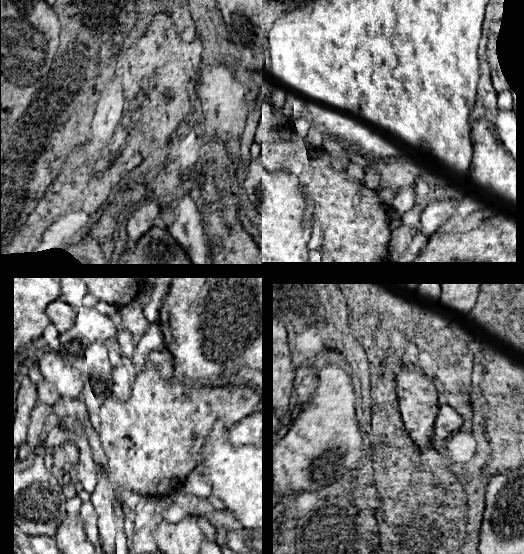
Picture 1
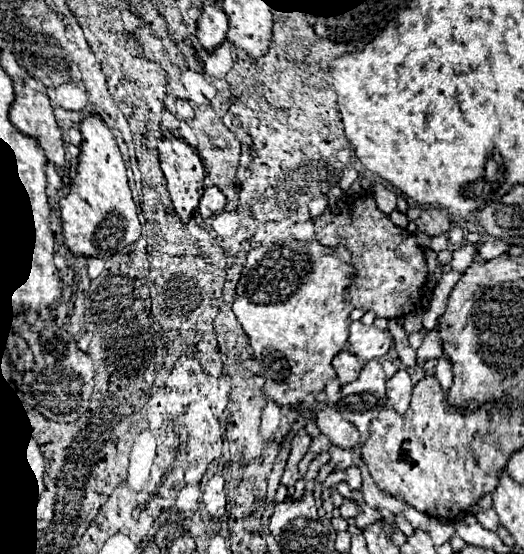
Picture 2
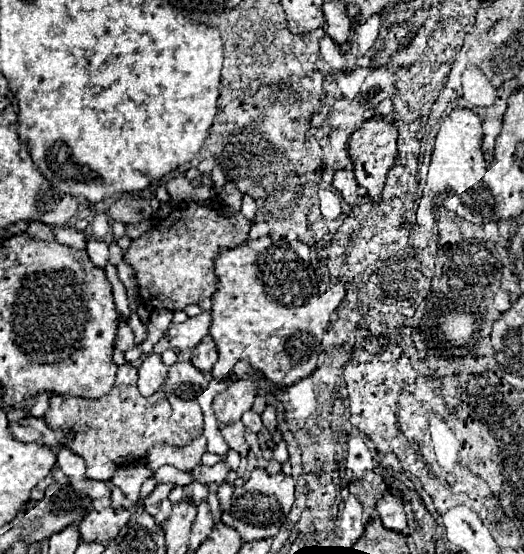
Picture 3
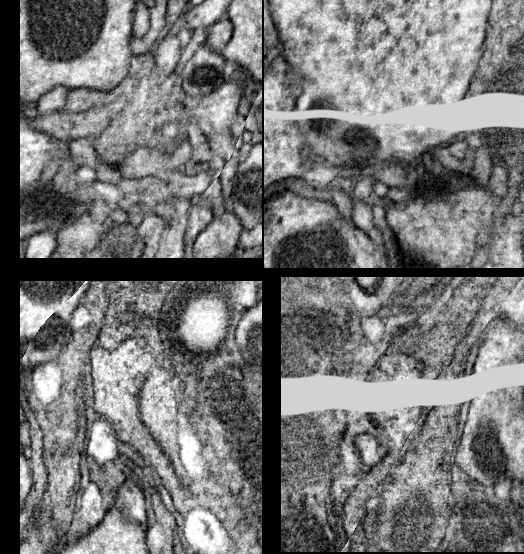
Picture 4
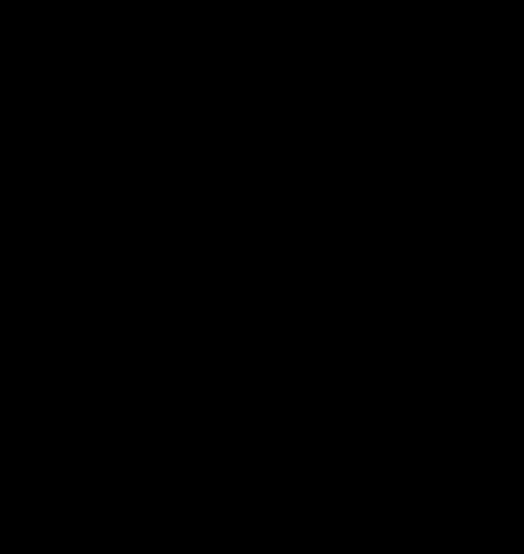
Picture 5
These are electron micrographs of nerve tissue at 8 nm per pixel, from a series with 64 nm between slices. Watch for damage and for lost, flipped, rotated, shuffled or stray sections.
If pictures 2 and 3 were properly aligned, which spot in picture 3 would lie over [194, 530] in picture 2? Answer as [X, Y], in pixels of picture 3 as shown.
[378, 493]

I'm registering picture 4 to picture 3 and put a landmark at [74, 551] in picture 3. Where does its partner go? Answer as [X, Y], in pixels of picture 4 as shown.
[53, 250]

